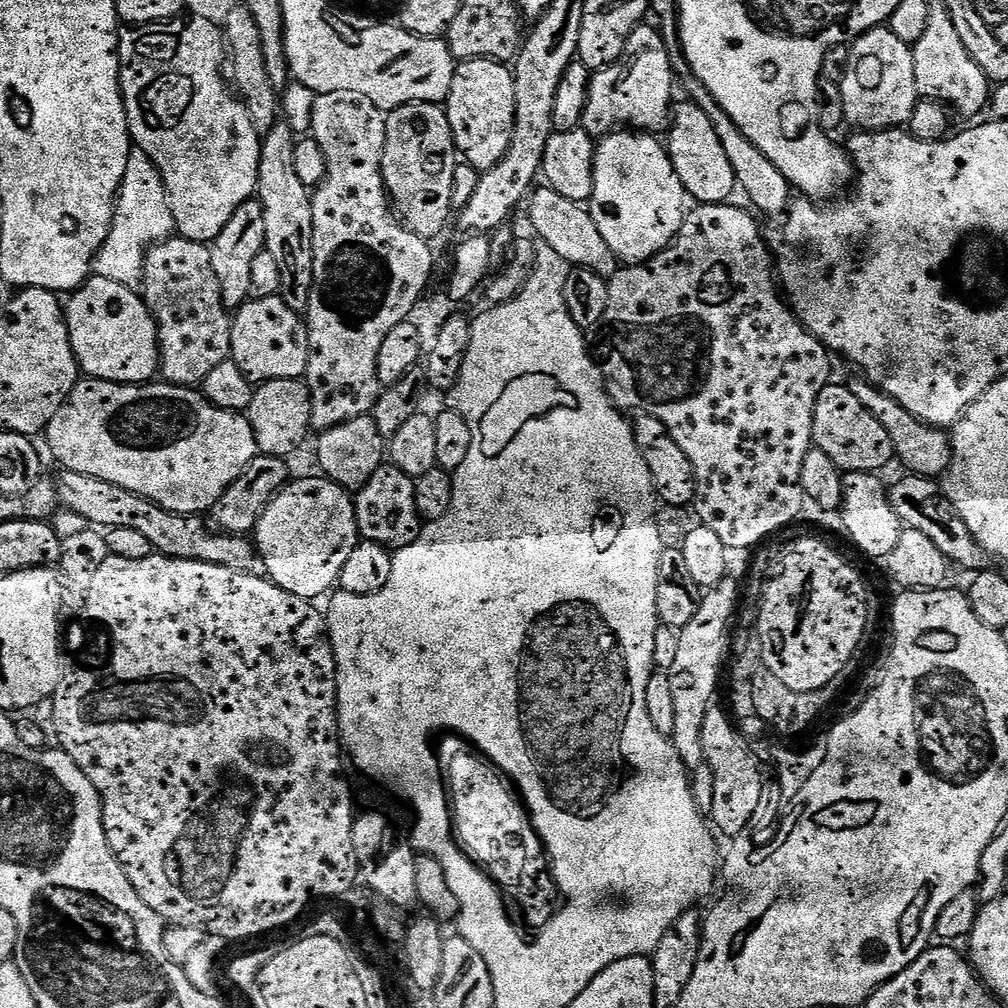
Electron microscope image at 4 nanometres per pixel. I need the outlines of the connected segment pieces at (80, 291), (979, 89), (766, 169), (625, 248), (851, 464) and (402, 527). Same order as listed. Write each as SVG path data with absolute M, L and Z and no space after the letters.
M93 275L66 300L66 321L73 354L79 371L93 380L109 380L115 384L146 384L157 375L160 366L160 339L156 333L156 320L144 305L139 291L110 282L110 278Z
M943 3L931 5L930 22L922 38L912 48L915 81L919 95L926 100L936 100L948 105L953 113L961 112L964 116L976 116L990 104L990 81L987 74L970 58L966 46L962 46L962 38L958 38L958 30L950 18Z
M683 54L673 55L672 74L678 81L679 87L681 84L688 91L687 99L691 103L697 104L702 110L706 110L706 118L710 118L710 122L714 122L714 130L718 130L718 138L722 141L722 148L726 150L726 156L730 158L730 166L734 166L739 191L741 193L744 191L748 195L749 202L747 201L747 203L757 213L765 212L768 216L783 217L793 203L794 189L782 174L782 170L778 170L778 166L774 166L774 162L770 162L770 158L766 158L766 154L762 154L762 150L758 150L758 146L754 146L754 142L750 142L750 138L746 138L746 134L742 134L740 127L728 117L722 110L722 106L718 106L718 102L714 100L710 90L706 90L700 79L692 73L692 67Z
M617 130L609 132L596 145L594 160L594 190L590 201L590 211L594 226L602 233L606 246L614 250L617 261L625 265L643 264L651 256L663 252L675 240L684 225L686 193L678 174L668 156L667 147L660 144L655 135L639 130Z
M830 382L818 394L818 406L814 406L814 434L812 443L822 454L827 454L830 462L838 466L841 473L870 472L883 473L888 463L893 463L896 451L894 442L890 442L890 434L862 402L852 393L851 387L846 383L836 384Z
M390 462L381 464L378 470L355 493L356 521L361 537L389 550L399 550L410 546L420 536L422 521L418 514L418 506L414 502L415 479L402 470L398 470Z

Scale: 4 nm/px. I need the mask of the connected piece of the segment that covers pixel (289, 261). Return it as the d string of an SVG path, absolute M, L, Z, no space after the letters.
M285 120L276 121L261 141L256 196L263 206L266 221L265 251L277 260L278 270L281 271L281 296L292 310L303 313L308 309L309 292L313 286L313 206L310 190L297 174L296 145L296 135L289 123Z

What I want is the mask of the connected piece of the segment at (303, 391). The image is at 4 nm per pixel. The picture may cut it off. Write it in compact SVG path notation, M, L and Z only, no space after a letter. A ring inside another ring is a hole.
M303 379L266 380L253 391L246 415L254 430L257 449L266 456L288 458L291 457L291 452L296 452L303 446L304 439L310 433L311 413L312 399Z

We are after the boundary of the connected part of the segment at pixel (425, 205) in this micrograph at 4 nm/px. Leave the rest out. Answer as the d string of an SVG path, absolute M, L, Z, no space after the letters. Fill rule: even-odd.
M407 104L391 109L386 116L386 146L382 154L382 178L384 187L399 219L414 234L433 238L448 224L448 215L454 212L452 191L454 190L454 170L458 163L456 143L450 130L447 111L439 104Z

